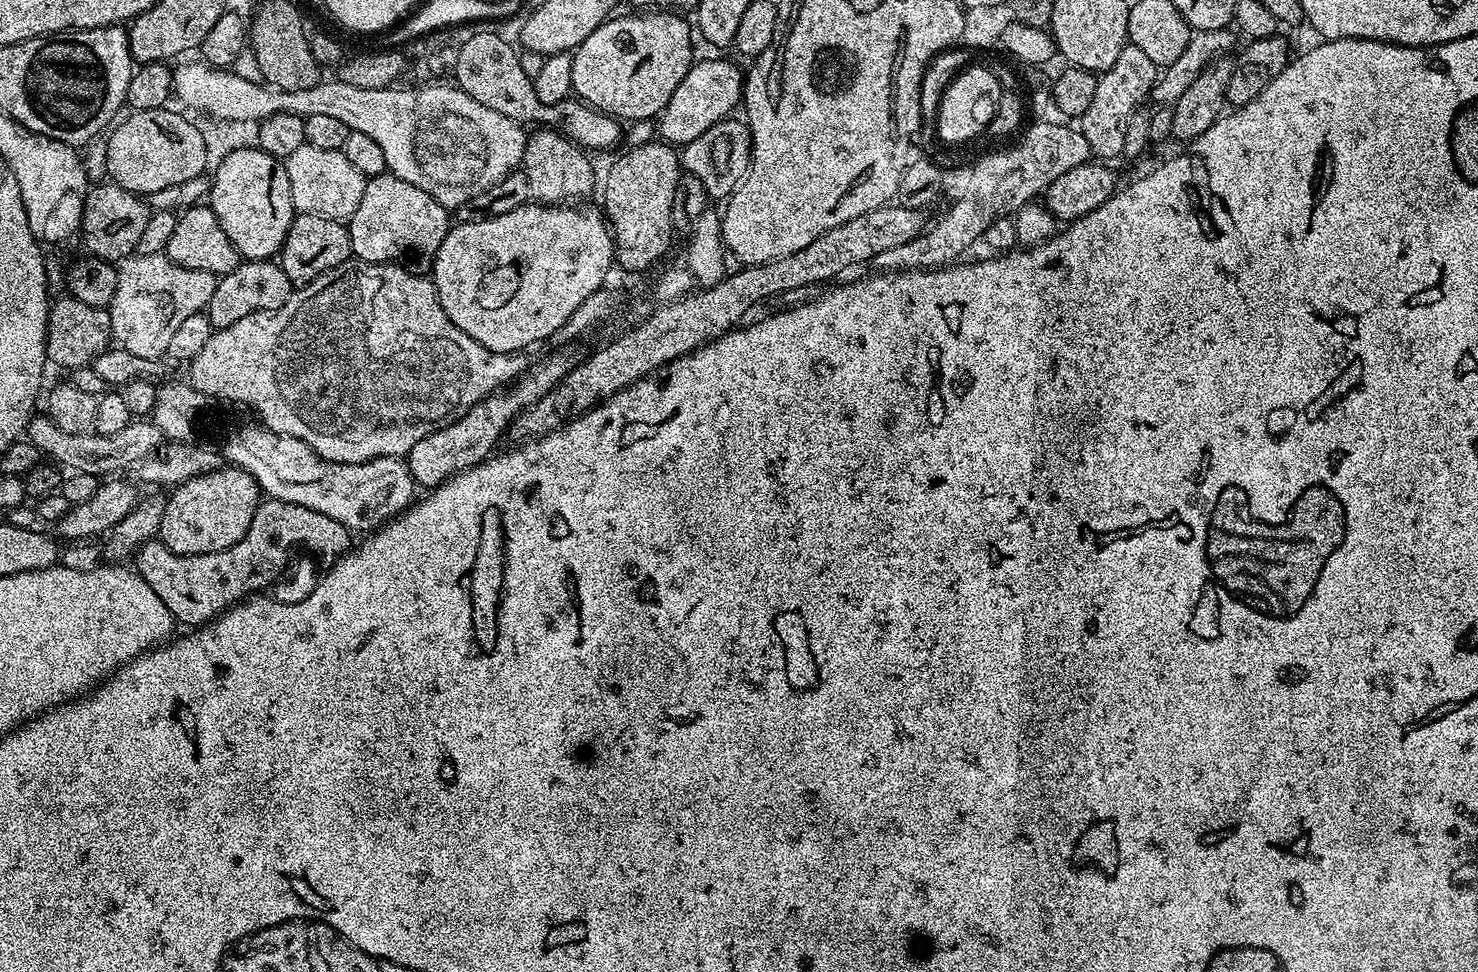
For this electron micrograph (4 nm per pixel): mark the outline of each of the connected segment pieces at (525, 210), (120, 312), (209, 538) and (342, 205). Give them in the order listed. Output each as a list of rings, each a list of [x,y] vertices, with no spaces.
[[[539,202],[517,203],[506,214],[469,220],[449,227],[432,261],[430,279],[442,302],[442,310],[474,342],[495,352],[524,352],[539,340],[555,337],[560,327],[590,298],[605,287],[604,279],[614,268],[612,233],[599,207],[545,206]]]
[[[135,254],[119,261],[116,273],[118,274],[118,290],[114,290],[114,298],[108,304],[112,340],[130,354],[138,354],[138,358],[160,360],[167,353],[172,337],[178,326],[190,318],[190,314],[204,312],[210,298],[216,289],[217,277],[211,276],[202,270],[190,270],[186,266],[178,266],[166,254],[150,254],[137,256]]]
[[[221,466],[212,472],[190,478],[175,485],[165,499],[165,510],[158,539],[174,554],[210,554],[234,546],[242,534],[250,530],[254,510],[259,506],[262,493],[254,478],[246,470]]]
[[[306,142],[298,146],[294,154],[287,156],[283,161],[283,166],[290,178],[292,206],[299,214],[318,214],[322,218],[347,222],[352,219],[354,210],[358,210],[358,202],[362,202],[362,194],[368,185],[368,180],[346,159],[343,150],[321,150],[320,147]]]

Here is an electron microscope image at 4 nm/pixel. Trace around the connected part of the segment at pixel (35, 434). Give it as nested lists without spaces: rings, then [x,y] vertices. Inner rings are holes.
[[[36,414],[28,422],[26,440],[45,457],[51,458],[65,469],[68,467],[73,473],[85,472],[99,478],[108,478],[113,474],[123,473],[120,471],[131,464],[136,466],[149,459],[155,453],[152,451],[161,447],[162,435],[158,426],[148,418],[132,418],[129,424],[116,434],[103,436],[95,430],[70,434],[66,430],[58,430],[58,426],[48,415]]]

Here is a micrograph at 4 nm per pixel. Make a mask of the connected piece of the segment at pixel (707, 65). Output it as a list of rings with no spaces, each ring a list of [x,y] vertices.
[[[700,60],[693,63],[692,68],[678,82],[678,90],[670,94],[670,102],[661,110],[658,117],[659,139],[673,145],[683,146],[694,142],[710,126],[714,126],[719,120],[727,120],[737,111],[744,95],[745,73],[740,72],[736,64],[728,60]]]

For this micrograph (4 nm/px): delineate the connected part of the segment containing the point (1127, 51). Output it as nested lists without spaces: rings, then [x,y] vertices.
[[[1125,44],[1118,62],[1110,70],[1099,73],[1094,100],[1078,120],[1078,131],[1086,138],[1092,156],[1096,158],[1119,157],[1124,151],[1124,135],[1129,112],[1141,107],[1149,99],[1150,93],[1158,79],[1158,69],[1154,62],[1138,46]]]

